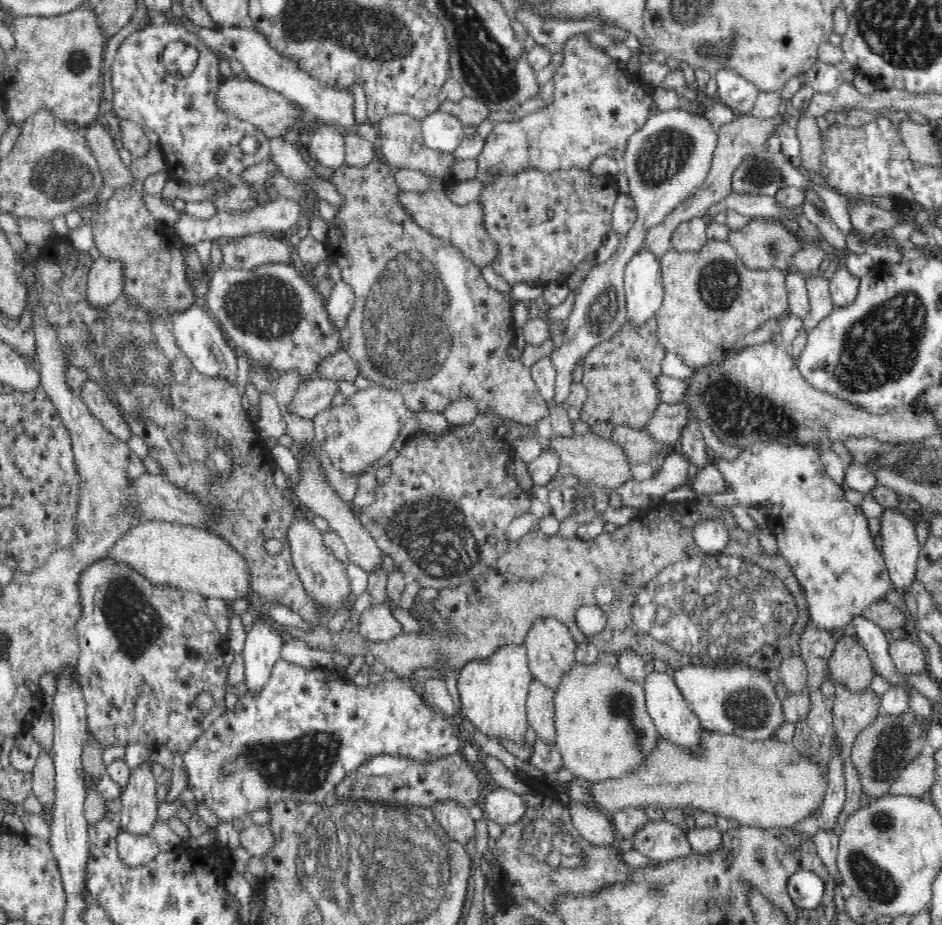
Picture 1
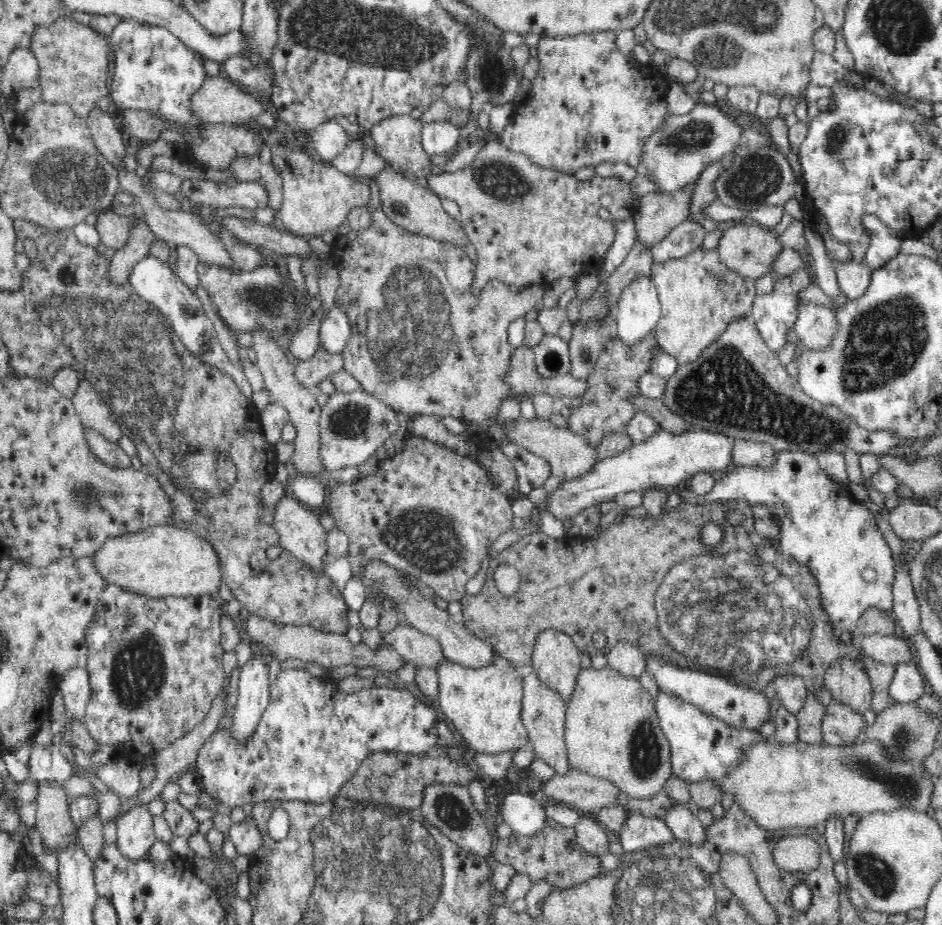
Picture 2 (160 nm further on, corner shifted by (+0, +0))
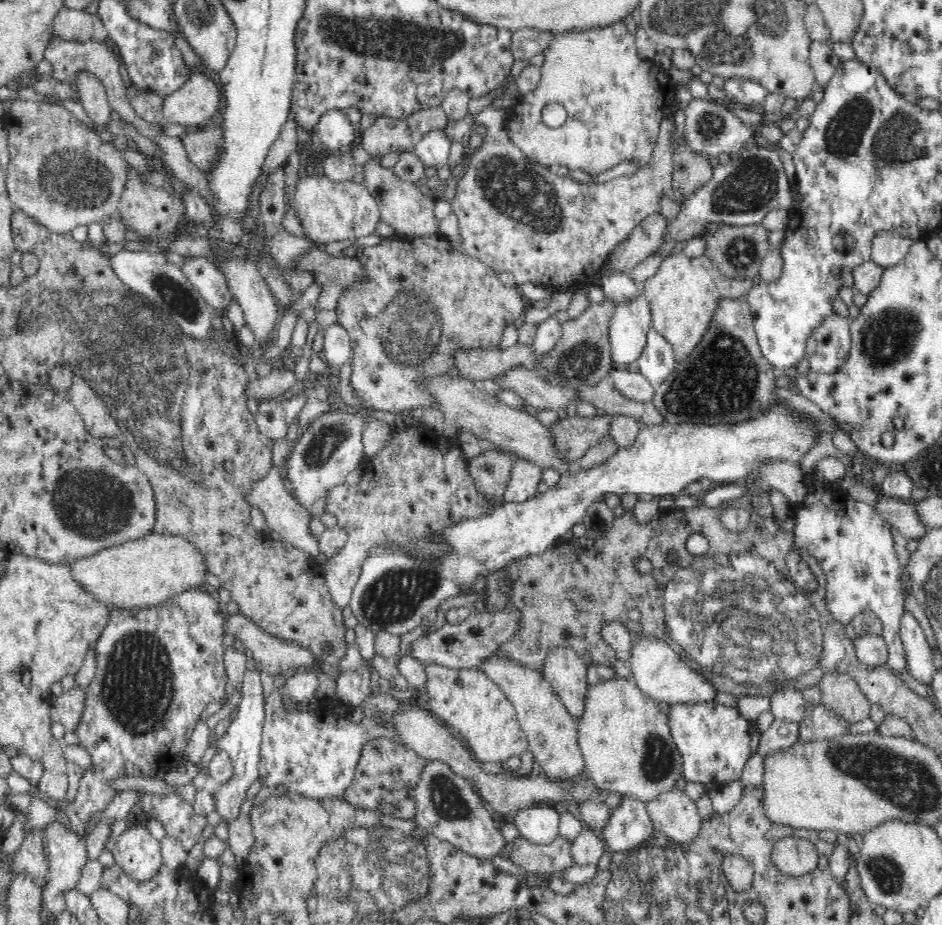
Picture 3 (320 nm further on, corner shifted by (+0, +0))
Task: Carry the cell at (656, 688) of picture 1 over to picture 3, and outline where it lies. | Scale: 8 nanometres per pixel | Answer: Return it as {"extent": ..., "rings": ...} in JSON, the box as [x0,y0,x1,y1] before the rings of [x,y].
{"extent":[667,703,764,783],"rings":[[[714,703],[680,704],[671,706],[667,715],[669,727],[679,754],[682,756],[684,777],[687,782],[721,782],[729,783],[741,779],[743,769],[749,757],[757,753],[760,740],[764,734],[758,729],[755,721],[750,721],[740,714],[735,707]]]}

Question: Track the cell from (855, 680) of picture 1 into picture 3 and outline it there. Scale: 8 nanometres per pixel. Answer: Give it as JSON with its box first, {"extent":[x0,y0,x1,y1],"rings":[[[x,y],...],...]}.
{"extent":[819,674,871,724],"rings":[[[826,674],[819,681],[821,705],[848,724],[870,716],[871,703],[848,674]]]}

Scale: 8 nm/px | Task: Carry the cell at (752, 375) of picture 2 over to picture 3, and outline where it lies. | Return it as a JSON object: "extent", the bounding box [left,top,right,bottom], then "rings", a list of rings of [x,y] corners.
{"extent":[652,294,776,425],"rings":[[[744,294],[742,298],[720,298],[718,300],[718,309],[710,321],[708,330],[702,336],[702,340],[684,360],[677,361],[672,374],[655,389],[652,403],[656,411],[662,415],[664,423],[702,425],[732,423],[734,425],[746,422],[746,418],[756,416],[762,406],[776,402],[776,396],[772,394],[776,386],[774,386],[771,364],[764,358],[758,346],[750,305],[747,304],[748,295]]]}

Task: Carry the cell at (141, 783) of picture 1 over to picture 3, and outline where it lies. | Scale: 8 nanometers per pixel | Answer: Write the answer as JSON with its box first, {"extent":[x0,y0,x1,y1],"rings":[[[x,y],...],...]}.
{"extent":[112,826,166,882],"rings":[[[134,826],[126,829],[116,838],[112,853],[115,862],[122,867],[122,871],[134,878],[136,882],[150,881],[159,873],[159,866],[166,863],[161,855],[162,842],[152,837],[152,834],[144,826]]]}

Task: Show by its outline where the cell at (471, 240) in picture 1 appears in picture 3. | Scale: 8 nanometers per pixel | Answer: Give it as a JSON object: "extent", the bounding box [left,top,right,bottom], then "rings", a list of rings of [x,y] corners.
{"extent":[362,160,439,236],"rings":[[[369,160],[362,166],[364,168],[364,182],[369,194],[377,200],[378,211],[381,212],[382,222],[393,227],[398,233],[411,234],[412,236],[439,236],[439,223],[434,217],[434,206],[437,199],[435,193],[427,193],[425,188],[419,188],[417,184],[404,182],[402,179],[397,178],[392,169],[385,168],[378,160]]]}

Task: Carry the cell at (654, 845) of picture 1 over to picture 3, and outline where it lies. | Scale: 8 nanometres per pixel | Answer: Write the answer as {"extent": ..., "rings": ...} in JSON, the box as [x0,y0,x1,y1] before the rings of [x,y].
{"extent":[601,796,656,853],"rings":[[[623,796],[617,806],[610,809],[610,818],[601,832],[612,853],[635,849],[656,835],[645,803],[628,796]]]}

